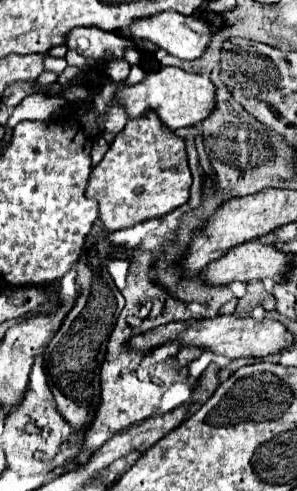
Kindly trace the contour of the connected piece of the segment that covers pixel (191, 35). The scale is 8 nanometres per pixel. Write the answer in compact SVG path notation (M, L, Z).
M173 10L159 12L157 16L145 16L145 20L133 20L133 24L129 26L129 34L133 38L149 40L155 46L167 50L169 54L173 54L181 60L199 58L211 40L211 32L213 32L213 28L205 20L201 20L197 16L181 16L179 12L173 12Z

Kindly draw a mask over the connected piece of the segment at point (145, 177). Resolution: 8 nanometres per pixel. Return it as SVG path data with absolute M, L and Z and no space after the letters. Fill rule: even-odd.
M147 112L139 120L129 120L127 126L115 136L105 158L93 168L85 194L97 200L99 220L103 224L103 230L113 232L113 230L121 230L121 228L129 228L133 224L145 222L149 218L159 218L171 212L173 208L185 204L189 198L189 186L191 186L191 172L187 166L185 142L173 132L165 130L153 112Z

